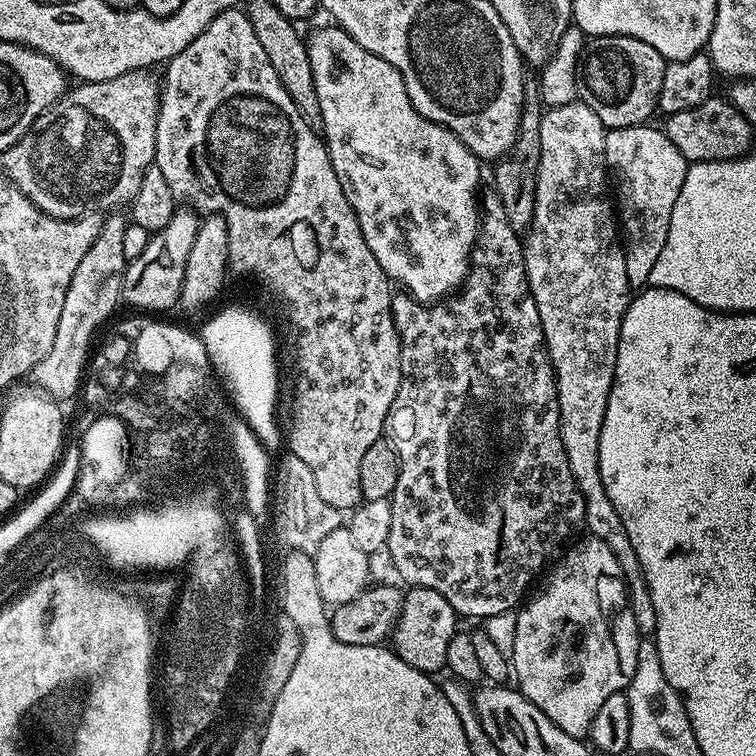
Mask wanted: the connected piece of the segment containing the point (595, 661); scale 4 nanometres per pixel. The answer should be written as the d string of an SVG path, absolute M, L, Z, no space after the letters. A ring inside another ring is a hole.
M589 535L587 539L574 545L561 558L560 565L548 576L548 585L515 613L514 650L510 654L510 668L521 694L534 702L546 718L566 730L566 734L578 737L591 729L598 706L602 706L610 694L627 689L634 678L642 639L628 605L628 587L624 584L624 571L618 566L618 558L614 558L610 546L597 536Z

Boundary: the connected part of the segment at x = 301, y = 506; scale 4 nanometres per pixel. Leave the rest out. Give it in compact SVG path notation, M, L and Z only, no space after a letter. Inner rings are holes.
M285 453L274 470L274 481L270 492L270 512L272 524L280 532L286 547L291 551L314 555L322 543L334 530L340 528L344 522L341 509L330 506L323 501L314 483L314 474L306 462L292 453ZM276 476L276 482L275 482Z

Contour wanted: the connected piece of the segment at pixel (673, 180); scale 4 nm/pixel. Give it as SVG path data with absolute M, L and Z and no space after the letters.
M645 122L625 128L610 128L604 134L607 167L624 179L617 184L615 181L614 204L619 209L618 220L626 241L623 245L626 278L632 290L643 289L648 284L650 270L654 270L654 262L658 262L662 246L666 246L666 234L670 234L670 214L674 210L674 202L678 202L678 190L682 190L682 182L686 182L690 163L661 127L652 126Z

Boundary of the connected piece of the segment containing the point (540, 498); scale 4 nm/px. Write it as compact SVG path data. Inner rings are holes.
M495 191L486 192L482 196L482 219L476 233L476 242L472 245L468 277L460 285L454 298L447 302L422 304L407 294L400 294L395 297L392 305L392 317L400 335L400 385L388 411L386 436L392 449L396 451L400 469L398 482L390 497L392 525L386 553L388 552L389 558L392 559L393 570L405 580L405 585L438 590L438 594L442 594L442 598L450 602L450 606L460 618L487 618L494 614L512 612L525 599L524 591L527 590L528 583L539 574L540 567L551 558L552 551L571 534L572 527L576 523L579 525L584 518L584 499L579 484L574 482L574 474L568 465L566 450L560 437L556 376L552 373L552 363L548 360L548 349L544 346L544 331L526 278L522 236L510 226L500 197Z

